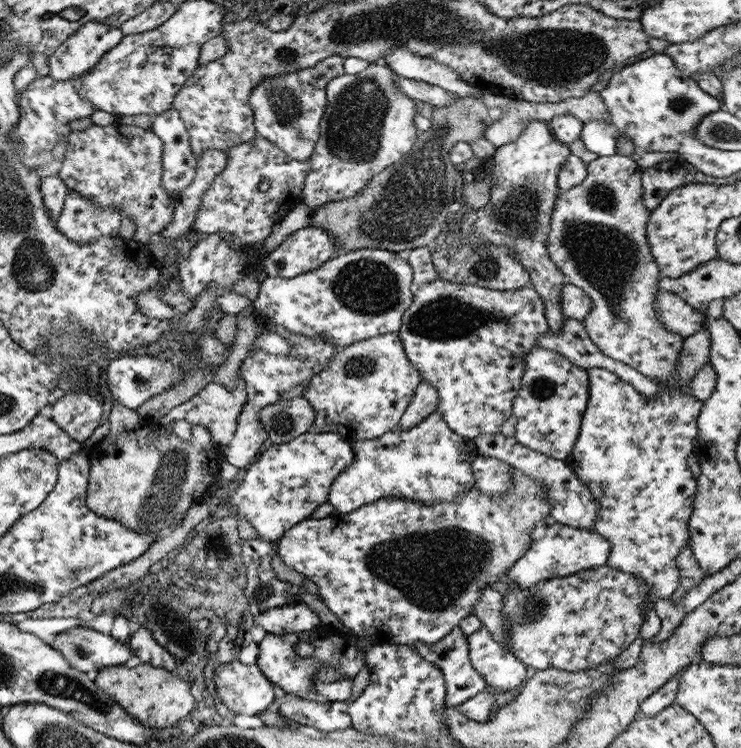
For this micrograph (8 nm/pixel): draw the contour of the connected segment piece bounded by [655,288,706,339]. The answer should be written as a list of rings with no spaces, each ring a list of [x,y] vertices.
[[[659,288],[655,305],[660,324],[666,330],[682,335],[685,339],[702,330],[704,326],[705,313],[697,311],[673,292]]]

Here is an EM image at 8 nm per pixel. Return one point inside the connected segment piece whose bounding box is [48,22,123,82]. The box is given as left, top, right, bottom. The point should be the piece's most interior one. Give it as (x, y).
(82, 50)

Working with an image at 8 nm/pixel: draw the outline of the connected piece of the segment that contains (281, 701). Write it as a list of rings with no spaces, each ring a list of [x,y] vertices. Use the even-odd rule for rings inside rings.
[[[274,685],[279,712],[299,725],[310,726],[322,732],[344,730],[352,725],[349,713],[351,702],[302,700]]]

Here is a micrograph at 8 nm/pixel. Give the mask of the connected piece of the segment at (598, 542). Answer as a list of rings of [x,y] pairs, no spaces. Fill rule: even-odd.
[[[554,523],[546,526],[543,538],[530,543],[522,558],[519,558],[507,570],[504,578],[510,585],[533,588],[537,582],[542,580],[562,578],[587,568],[606,565],[610,549],[610,543],[594,531]]]

